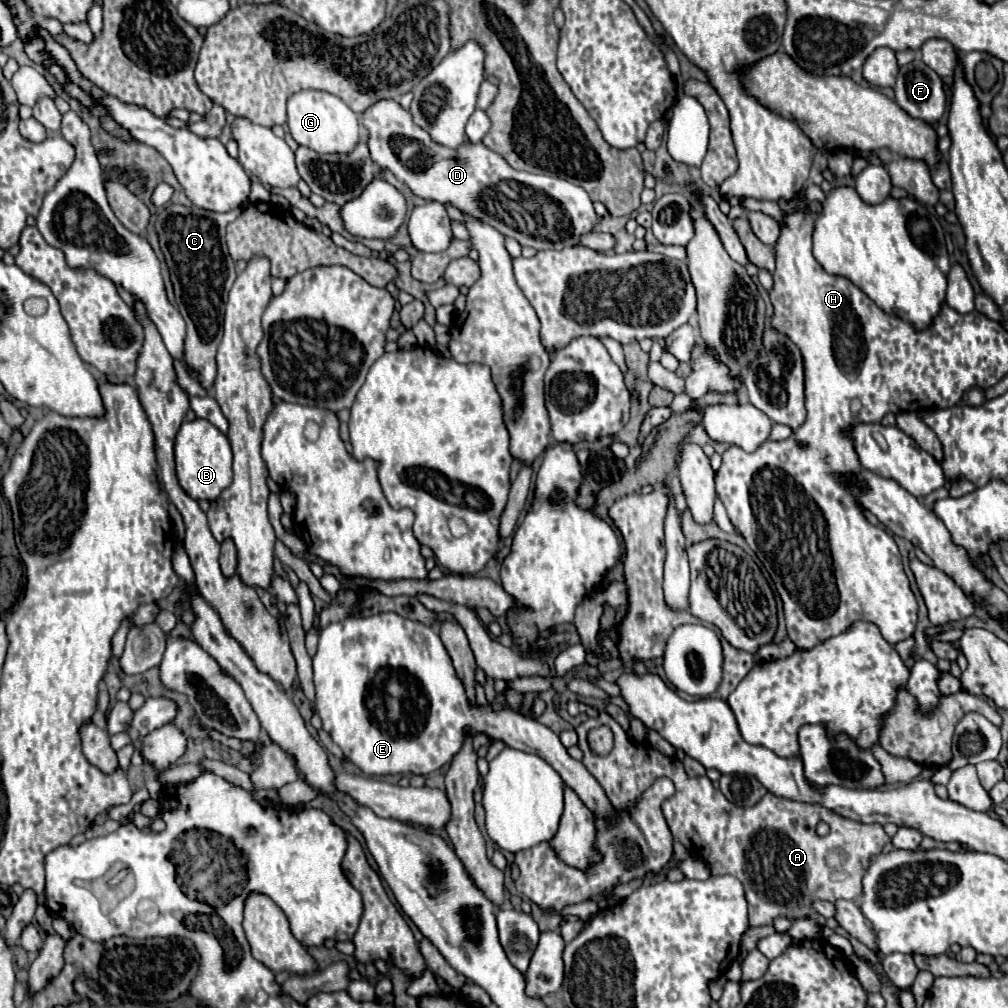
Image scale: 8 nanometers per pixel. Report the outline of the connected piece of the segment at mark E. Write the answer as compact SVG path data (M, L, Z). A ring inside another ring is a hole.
M382 612L382 614L374 614L374 616L368 616L368 618L362 618L362 616L348 616L340 622L330 622L322 632L320 632L320 642L318 642L318 652L316 656L312 658L314 662L314 686L316 686L316 712L318 716L322 718L322 728L332 736L332 740L342 748L344 756L354 764L358 766L366 776L394 776L394 774L418 774L418 776L426 776L434 770L440 770L442 766L450 764L452 758L462 750L464 742L466 742L466 736L476 736L476 734L486 734L490 740L500 740L504 742L508 748L514 748L514 750L522 750L522 752L528 752L528 754L536 754L540 756L542 760L546 760L552 768L556 768L556 772L560 772L562 780L566 782L568 788L572 788L578 798L592 810L596 812L598 816L606 816L612 812L612 804L610 800L604 796L604 790L600 788L600 784L596 782L596 778L584 768L582 762L576 762L568 752L566 748L562 746L558 734L554 734L550 728L542 726L540 722L536 722L534 718L522 714L522 712L512 712L510 708L502 708L502 710L494 710L490 704L486 706L480 706L480 704L470 704L468 696L466 696L466 688L462 684L462 680L458 678L454 666L452 666L452 660L448 656L448 650L446 646L442 644L440 640L440 634L432 628L432 626L426 626L418 620L408 620L408 618L402 618L400 614L396 612Z

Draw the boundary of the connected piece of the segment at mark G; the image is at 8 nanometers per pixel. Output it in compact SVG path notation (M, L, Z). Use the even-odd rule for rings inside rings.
M300 90L288 98L288 128L300 146L312 148L320 154L350 152L360 134L358 116L338 96L322 90Z

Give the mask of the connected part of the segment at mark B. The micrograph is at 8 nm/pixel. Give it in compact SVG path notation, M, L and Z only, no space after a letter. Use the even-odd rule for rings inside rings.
M196 418L192 422L184 422L176 434L174 454L178 482L194 500L214 502L232 484L232 448L228 436L208 420Z

